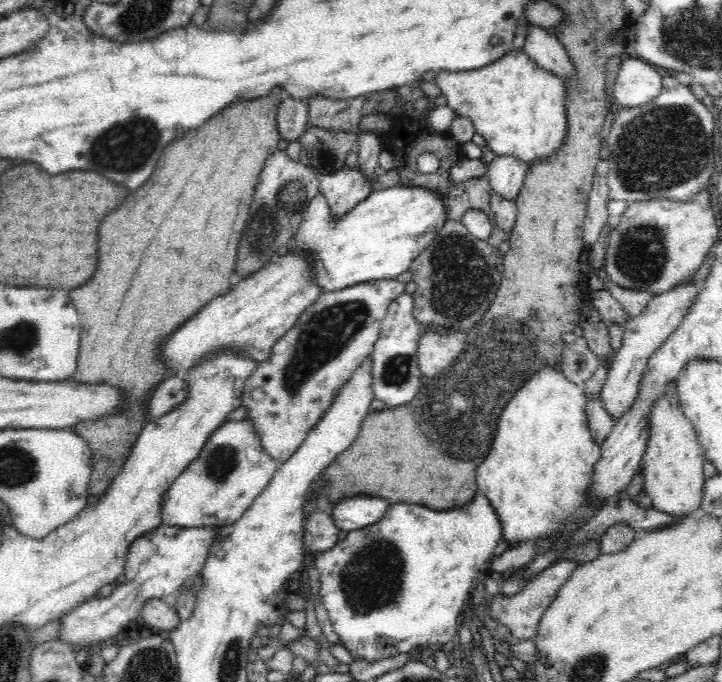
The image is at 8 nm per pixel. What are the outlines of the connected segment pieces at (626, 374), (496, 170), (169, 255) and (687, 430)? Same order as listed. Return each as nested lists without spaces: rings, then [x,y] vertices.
[[[680,284],[668,292],[654,296],[639,315],[624,324],[621,347],[615,352],[615,356],[610,362],[607,370],[608,379],[601,391],[604,407],[615,422],[618,422],[628,412],[628,408],[632,408],[634,400],[638,397],[640,380],[642,380],[644,369],[648,366],[649,358],[657,348],[660,348],[661,344],[664,344],[664,340],[682,324],[688,308],[694,302],[694,298],[698,296],[698,292],[700,292],[698,284]]]
[[[489,156],[487,180],[504,200],[516,200],[527,176],[528,166],[513,156]]]
[[[274,88],[268,96],[254,100],[238,100],[224,108],[212,120],[190,130],[182,138],[176,137],[160,155],[156,170],[144,186],[132,192],[112,214],[108,214],[98,232],[98,270],[80,288],[70,292],[70,298],[80,314],[80,352],[76,358],[76,372],[70,381],[81,384],[102,382],[118,386],[123,394],[123,406],[113,416],[79,423],[72,431],[89,445],[92,459],[92,476],[88,480],[88,494],[100,496],[108,488],[130,457],[142,428],[147,423],[144,412],[150,392],[156,390],[156,382],[172,376],[158,360],[162,343],[185,320],[194,316],[213,298],[229,291],[234,282],[238,246],[244,228],[228,228],[230,224],[247,222],[246,216],[253,201],[255,186],[263,170],[265,160],[278,150],[281,139],[277,127],[276,112],[282,98],[282,90]]]
[[[670,384],[665,394],[652,407],[649,417],[648,441],[640,473],[644,477],[644,490],[652,499],[653,508],[676,517],[698,513],[704,488],[702,466],[705,453],[697,440],[692,422],[682,413],[676,384]]]

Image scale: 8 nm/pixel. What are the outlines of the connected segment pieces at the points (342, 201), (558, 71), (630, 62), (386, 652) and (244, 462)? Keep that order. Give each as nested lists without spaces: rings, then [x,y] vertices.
[[[358,167],[318,174],[319,192],[327,198],[332,217],[342,216],[361,203],[374,190],[378,175],[379,172],[374,177],[364,177]]]
[[[531,24],[522,50],[540,68],[555,74],[558,78],[568,80],[574,76],[574,65],[570,61],[566,49],[556,37],[552,37],[540,26]]]
[[[633,54],[623,57],[613,91],[617,104],[634,108],[654,100],[662,88],[661,78],[651,63]]]
[[[479,491],[474,494],[472,502],[468,502],[466,506],[461,508],[449,509],[448,511],[436,511],[435,509],[418,506],[418,504],[389,504],[386,510],[386,516],[382,516],[382,520],[372,526],[360,528],[358,530],[348,531],[344,540],[338,540],[334,543],[331,549],[320,552],[315,557],[315,567],[320,574],[320,589],[318,596],[320,604],[326,608],[331,620],[333,630],[338,634],[342,646],[348,650],[350,657],[355,660],[368,662],[376,662],[385,658],[392,658],[399,654],[410,653],[412,649],[422,644],[446,644],[447,642],[456,641],[457,628],[460,625],[458,620],[459,614],[462,613],[462,608],[468,600],[472,582],[476,578],[476,574],[480,570],[486,569],[488,561],[491,560],[494,548],[499,540],[502,540],[502,525],[494,513],[494,508],[489,503],[489,500],[482,496]]]
[[[245,419],[228,421],[208,436],[200,456],[188,463],[162,495],[160,513],[163,525],[224,528],[234,525],[248,511],[280,465],[264,451],[253,425],[252,421]]]

